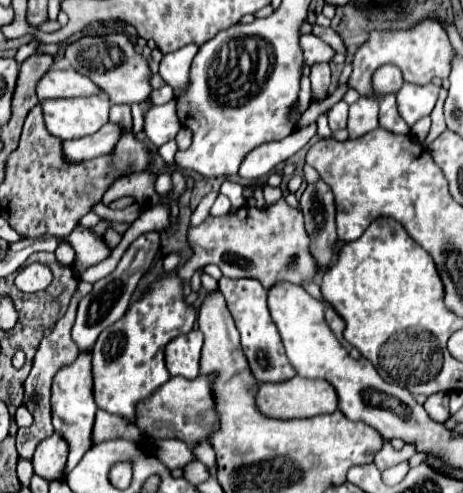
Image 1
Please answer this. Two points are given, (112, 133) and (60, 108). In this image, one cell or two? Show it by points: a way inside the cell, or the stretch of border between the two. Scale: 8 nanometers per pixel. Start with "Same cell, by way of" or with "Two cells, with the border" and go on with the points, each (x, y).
Two cells, with the border (63, 140), (81, 139), (82, 137), (93, 135), (94, 133), (96, 133), (96, 131), (99, 131), (104, 125), (106, 125), (106, 123), (109, 122)

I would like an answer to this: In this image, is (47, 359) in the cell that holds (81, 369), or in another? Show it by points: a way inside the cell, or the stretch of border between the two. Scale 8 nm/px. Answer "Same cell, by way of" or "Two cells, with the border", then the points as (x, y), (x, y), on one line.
Two cells, with the border (55, 432), (51, 420), (52, 383), (54, 377), (58, 374), (58, 371), (74, 363), (74, 361), (78, 358), (79, 353)

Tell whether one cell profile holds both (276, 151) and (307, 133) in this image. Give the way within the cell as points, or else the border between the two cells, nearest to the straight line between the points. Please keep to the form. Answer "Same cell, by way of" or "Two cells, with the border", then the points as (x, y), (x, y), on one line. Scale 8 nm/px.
Same cell, by way of (292, 143)

